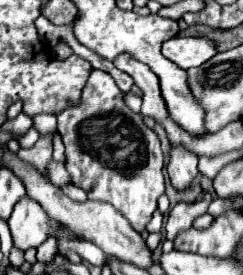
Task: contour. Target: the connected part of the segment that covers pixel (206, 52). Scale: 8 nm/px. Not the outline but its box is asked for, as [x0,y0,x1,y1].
[162,36,218,70]

